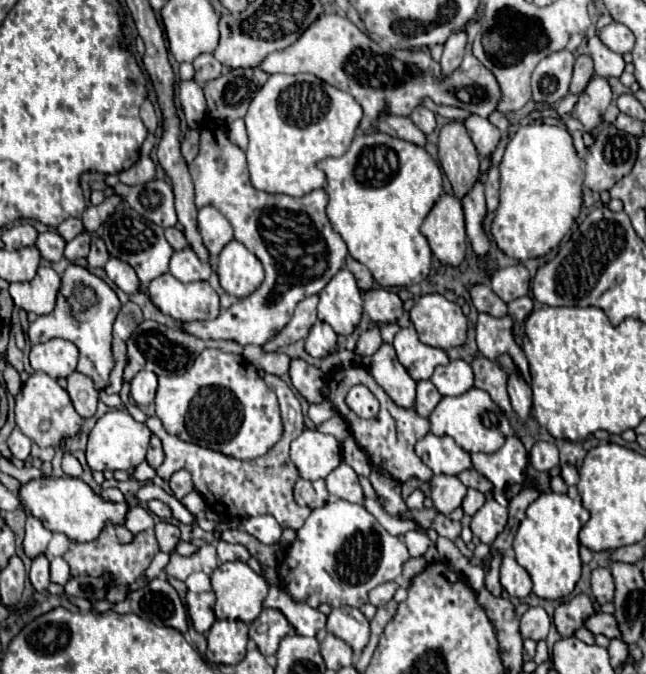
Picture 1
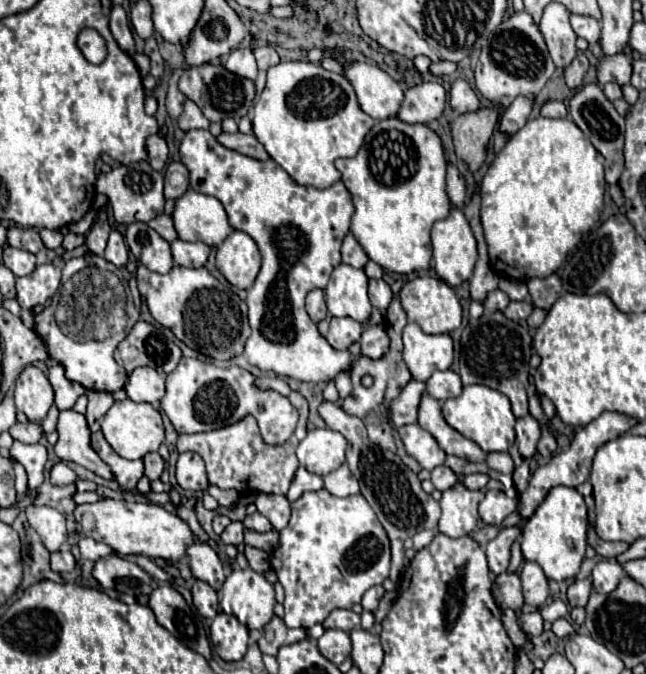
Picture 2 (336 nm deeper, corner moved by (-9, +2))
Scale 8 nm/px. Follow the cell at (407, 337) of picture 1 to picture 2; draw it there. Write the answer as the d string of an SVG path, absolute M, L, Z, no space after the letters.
M408 322L402 330L404 362L414 380L426 382L432 372L448 370L454 358L452 338L448 334L424 334L414 322Z

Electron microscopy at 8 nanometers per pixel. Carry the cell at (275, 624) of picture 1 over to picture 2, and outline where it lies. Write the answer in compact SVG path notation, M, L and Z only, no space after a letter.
M274 616L274 618L270 620L270 624L266 624L262 638L264 638L264 640L258 640L260 650L262 650L264 654L276 656L278 650L280 650L280 646L304 640L304 638L306 638L306 630L304 630L304 628L290 630L290 628L286 628L286 624L284 624L282 618Z

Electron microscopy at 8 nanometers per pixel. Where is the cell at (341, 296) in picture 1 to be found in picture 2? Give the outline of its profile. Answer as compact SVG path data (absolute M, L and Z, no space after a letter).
M348 264L336 266L324 294L332 316L348 316L362 324L370 318L372 306L368 300L368 278L364 270Z

